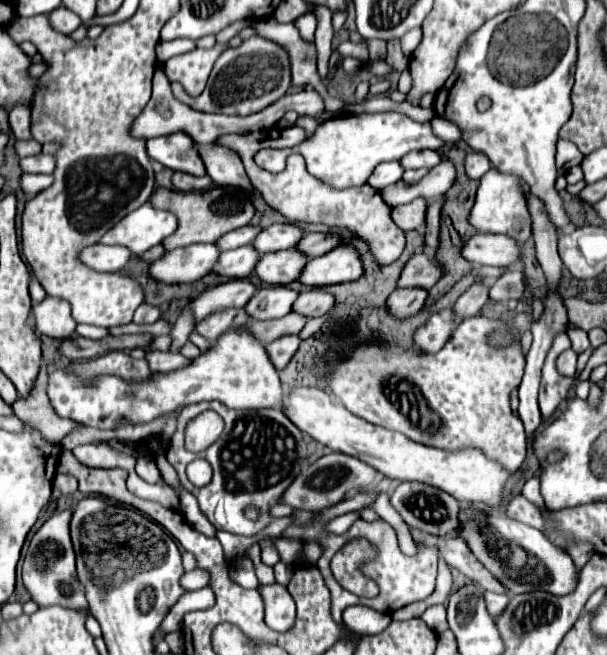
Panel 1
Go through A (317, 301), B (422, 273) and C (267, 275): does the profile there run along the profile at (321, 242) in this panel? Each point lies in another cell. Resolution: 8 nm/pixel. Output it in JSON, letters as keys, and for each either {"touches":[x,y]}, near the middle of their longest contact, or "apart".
{"A":"apart","B":"apart","C":{"touches":[303,252]}}

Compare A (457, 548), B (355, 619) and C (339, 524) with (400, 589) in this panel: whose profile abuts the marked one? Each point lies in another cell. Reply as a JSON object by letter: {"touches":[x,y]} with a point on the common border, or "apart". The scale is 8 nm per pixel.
{"A":{"touches":[430,545]},"B":{"touches":[365,606]},"C":{"touches":[344,532]}}

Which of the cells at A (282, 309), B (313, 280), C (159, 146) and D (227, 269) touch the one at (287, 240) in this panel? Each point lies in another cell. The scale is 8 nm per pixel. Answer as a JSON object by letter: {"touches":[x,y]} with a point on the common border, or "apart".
{"A":"apart","B":"apart","C":"apart","D":{"touches":[255,249]}}

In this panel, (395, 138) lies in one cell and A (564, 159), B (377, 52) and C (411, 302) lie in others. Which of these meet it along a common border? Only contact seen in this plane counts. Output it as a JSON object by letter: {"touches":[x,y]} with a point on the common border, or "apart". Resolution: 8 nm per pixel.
{"A":"apart","B":"apart","C":"apart"}

